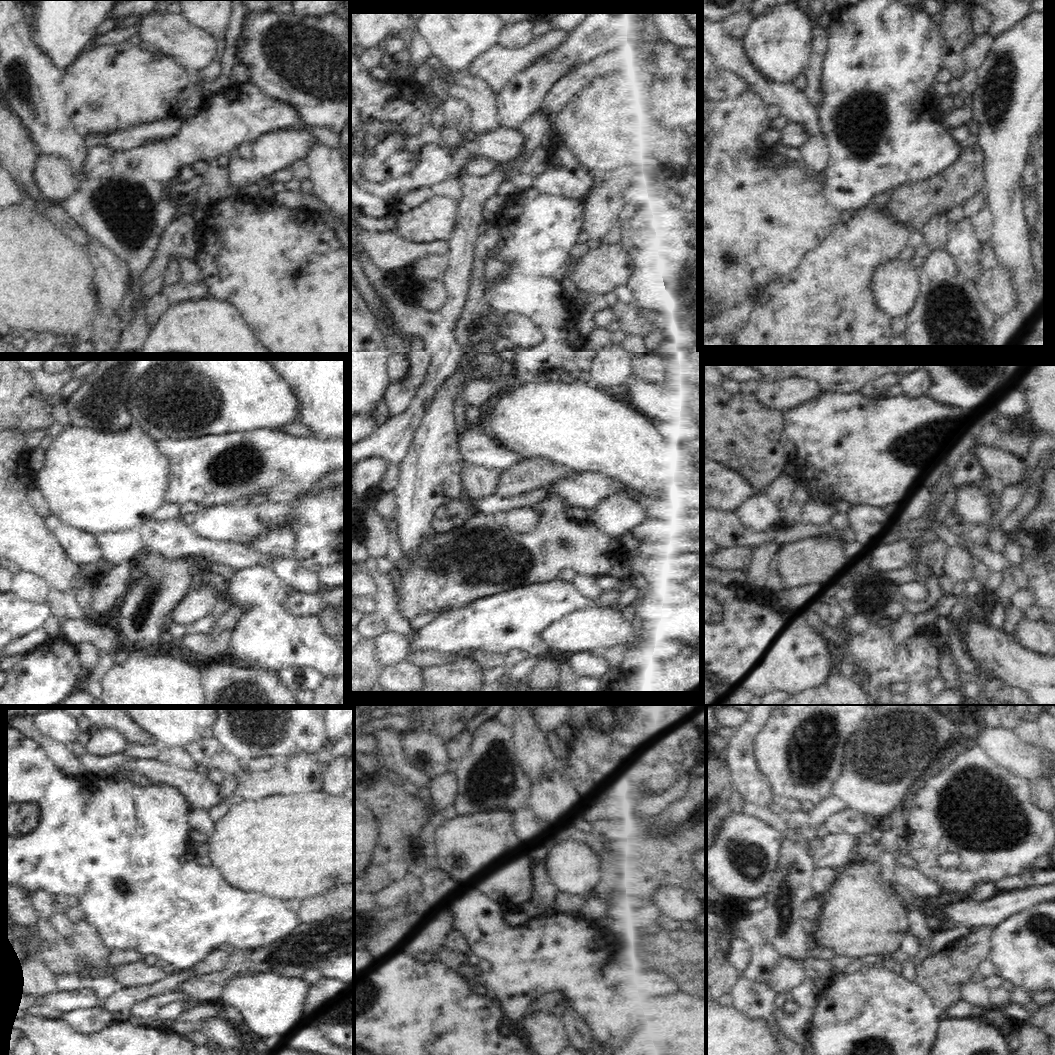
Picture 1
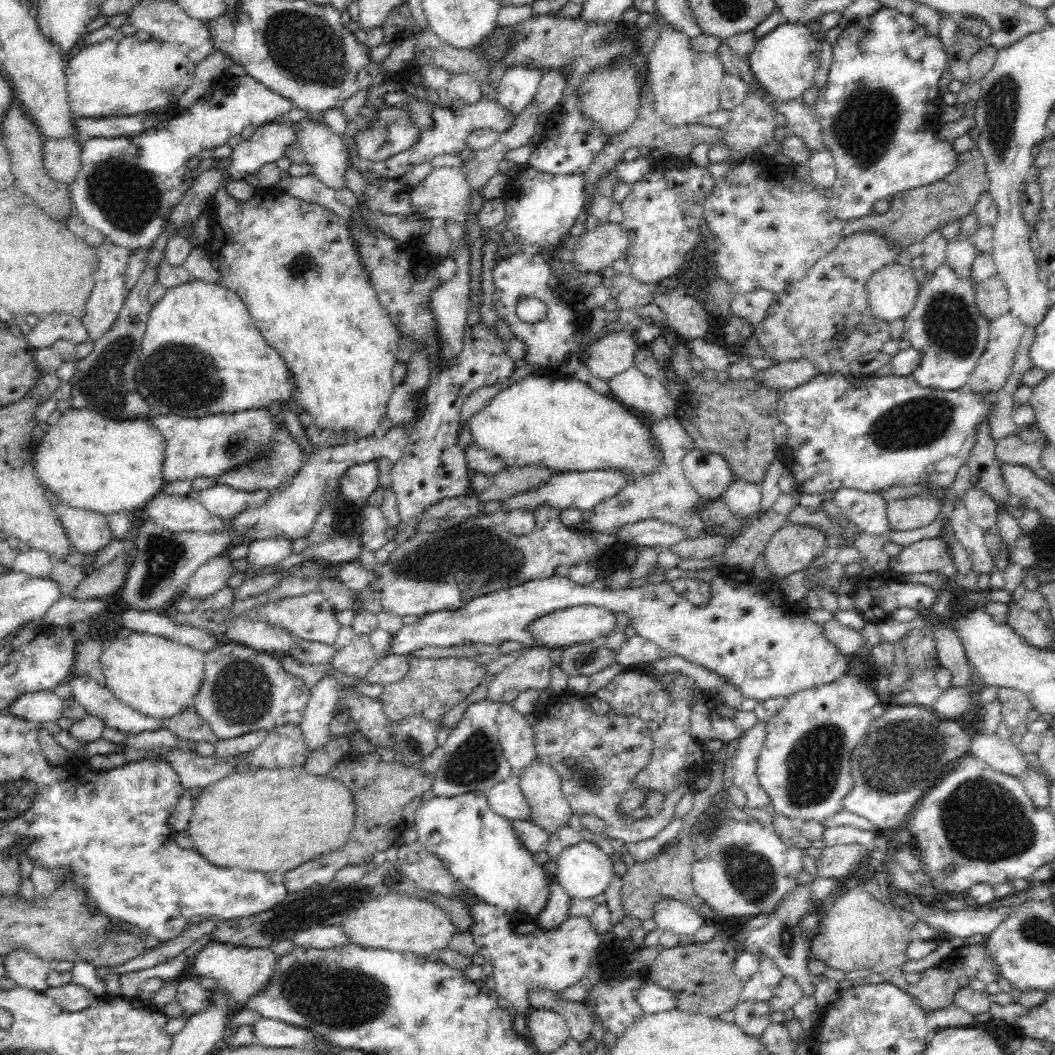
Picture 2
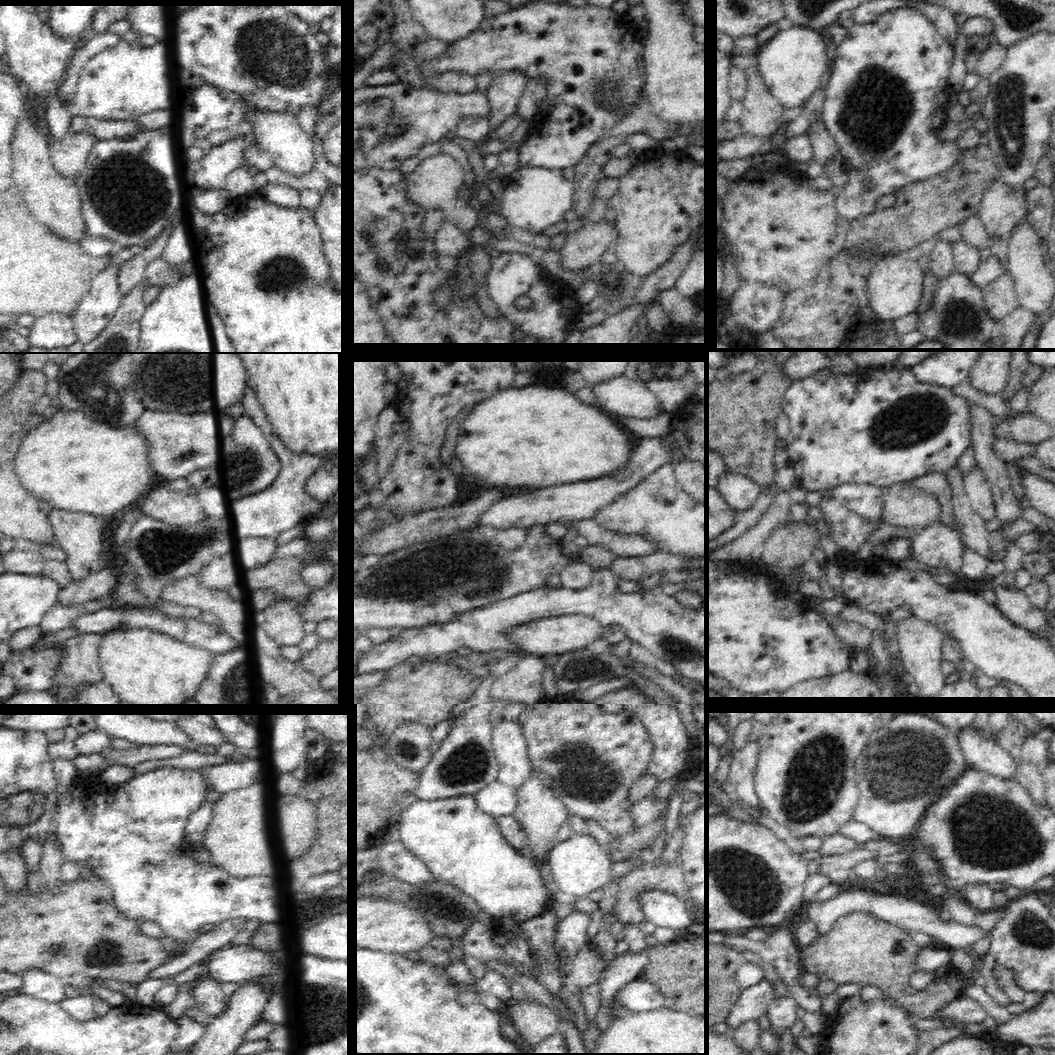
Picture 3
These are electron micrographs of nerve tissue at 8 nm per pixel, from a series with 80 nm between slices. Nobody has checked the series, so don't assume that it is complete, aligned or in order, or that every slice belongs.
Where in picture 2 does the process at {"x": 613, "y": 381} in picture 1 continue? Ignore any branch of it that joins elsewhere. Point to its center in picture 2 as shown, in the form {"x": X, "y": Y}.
{"x": 615, "y": 353}

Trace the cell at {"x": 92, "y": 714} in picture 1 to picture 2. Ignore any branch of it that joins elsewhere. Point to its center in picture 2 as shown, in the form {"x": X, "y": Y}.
{"x": 98, "y": 701}

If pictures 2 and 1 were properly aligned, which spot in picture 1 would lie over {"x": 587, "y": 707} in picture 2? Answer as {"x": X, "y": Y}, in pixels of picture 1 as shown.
{"x": 603, "y": 730}

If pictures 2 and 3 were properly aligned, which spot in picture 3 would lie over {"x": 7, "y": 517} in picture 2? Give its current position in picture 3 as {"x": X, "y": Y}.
{"x": 0, "y": 518}

